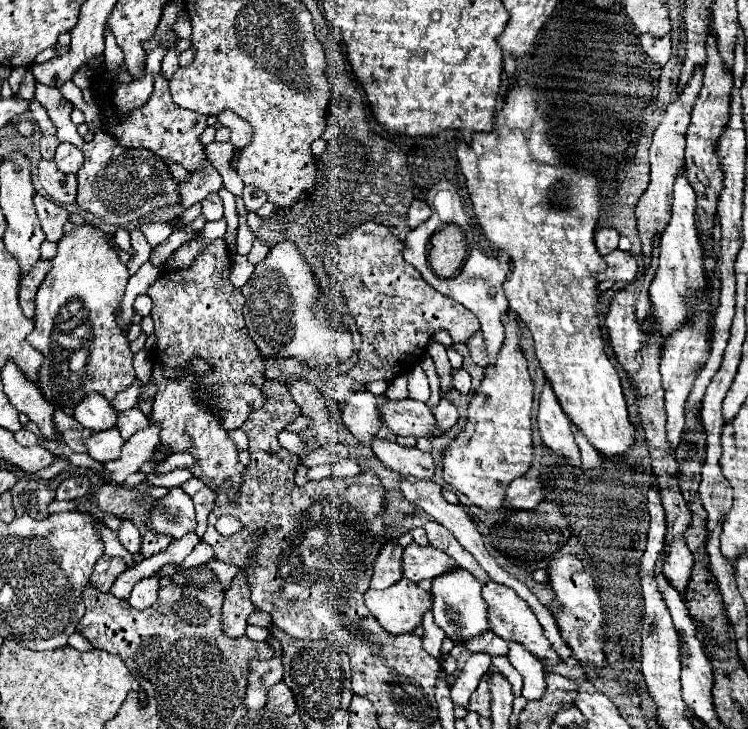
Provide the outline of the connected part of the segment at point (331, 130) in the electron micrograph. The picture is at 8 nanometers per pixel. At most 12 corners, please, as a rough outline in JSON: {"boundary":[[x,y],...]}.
{"boundary":[[328,117],[322,139],[330,141],[340,135],[340,123]]}

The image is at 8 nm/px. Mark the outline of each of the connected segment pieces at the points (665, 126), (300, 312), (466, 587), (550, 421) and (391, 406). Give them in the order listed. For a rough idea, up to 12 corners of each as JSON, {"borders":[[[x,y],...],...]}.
{"borders":[[[702,69],[664,113],[650,145],[650,185],[636,205],[646,265],[670,219]],[[294,243],[240,289],[262,357],[320,371],[352,355],[314,309],[318,285]],[[462,567],[432,579],[434,621],[454,641],[490,629]],[[544,385],[538,407],[542,441],[570,465],[580,451],[558,397]],[[414,399],[380,405],[382,421],[394,435],[434,437],[434,417]]]}

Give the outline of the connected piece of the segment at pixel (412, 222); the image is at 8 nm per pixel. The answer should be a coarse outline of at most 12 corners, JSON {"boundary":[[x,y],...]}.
{"boundary":[[422,199],[410,205],[408,225],[418,227],[432,215],[430,205]]}

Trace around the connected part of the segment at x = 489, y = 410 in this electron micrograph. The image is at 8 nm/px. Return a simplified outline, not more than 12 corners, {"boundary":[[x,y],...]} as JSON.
{"boundary":[[514,315],[468,419],[447,484],[486,511],[532,463],[532,381]]}

